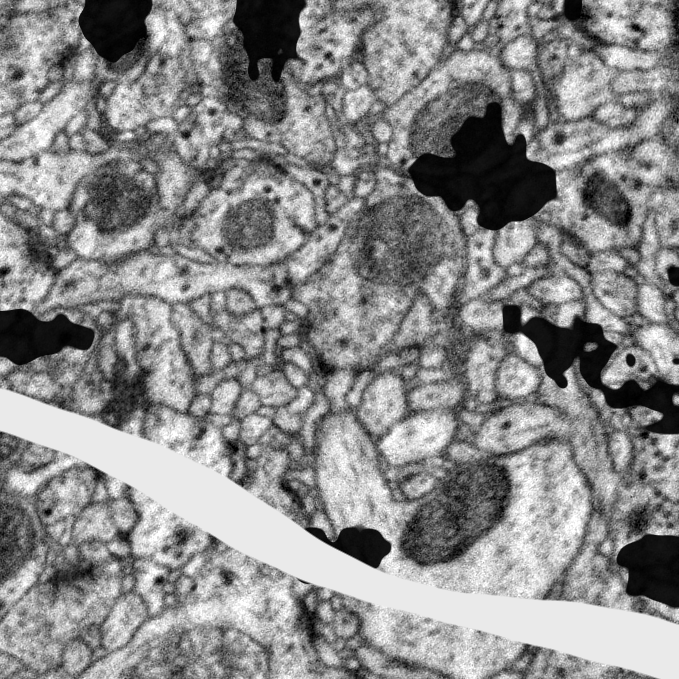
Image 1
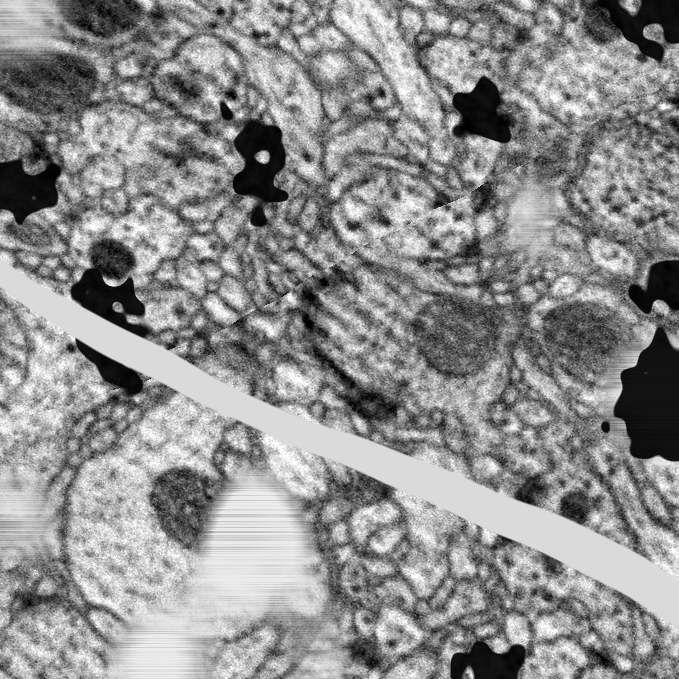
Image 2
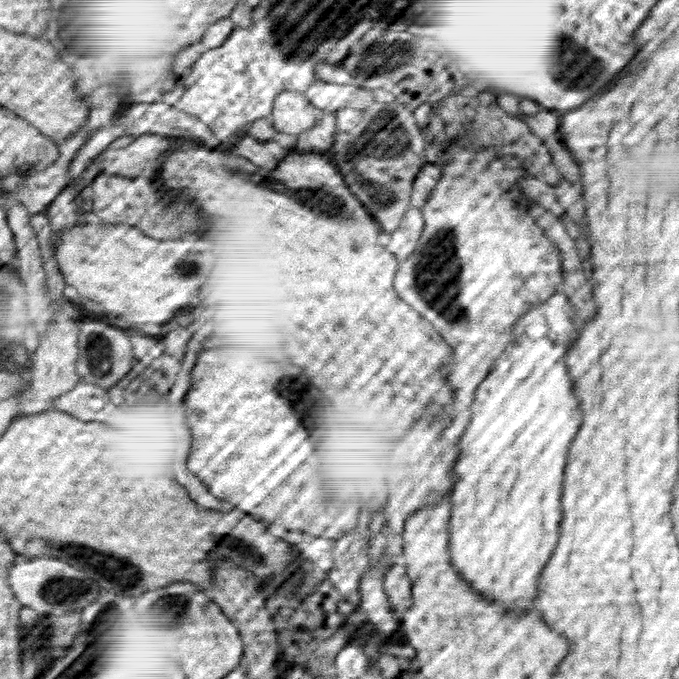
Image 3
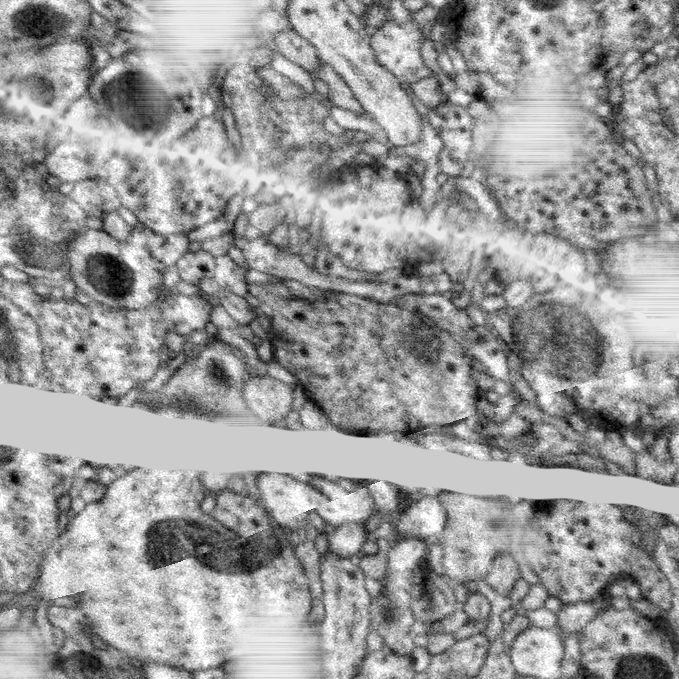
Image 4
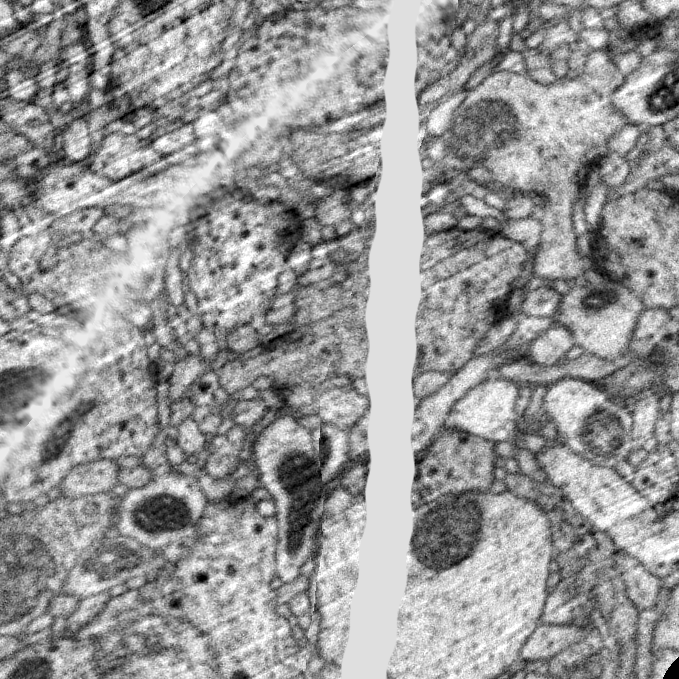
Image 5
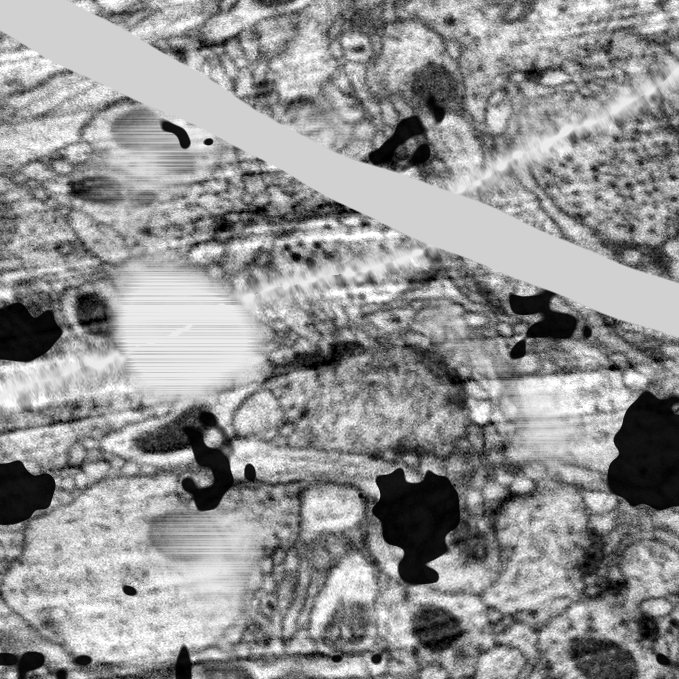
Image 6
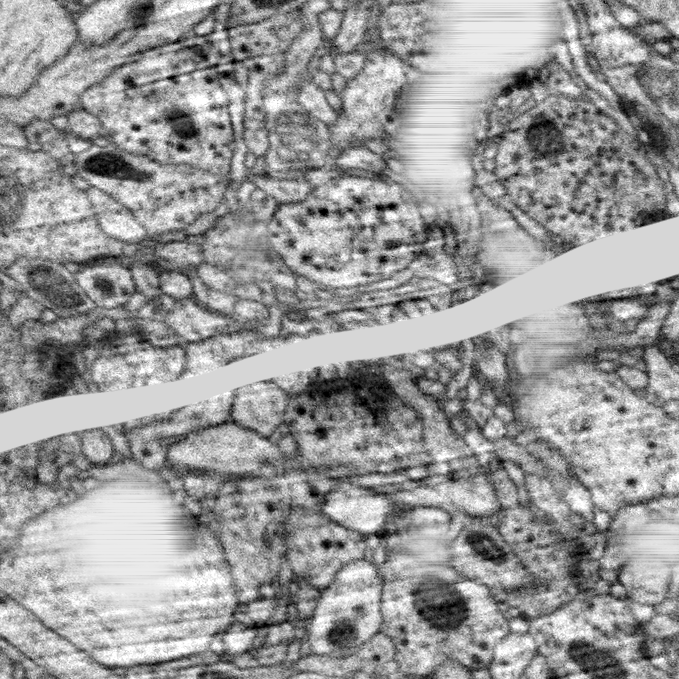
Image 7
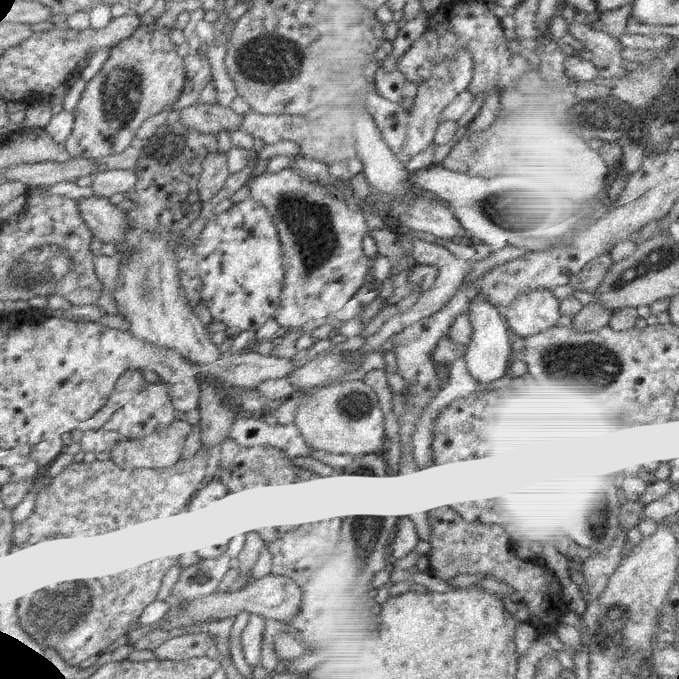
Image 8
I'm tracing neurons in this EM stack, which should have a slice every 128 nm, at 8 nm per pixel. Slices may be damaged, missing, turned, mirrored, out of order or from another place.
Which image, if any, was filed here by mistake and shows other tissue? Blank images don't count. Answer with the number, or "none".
3

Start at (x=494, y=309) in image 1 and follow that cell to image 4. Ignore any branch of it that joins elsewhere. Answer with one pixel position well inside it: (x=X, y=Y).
(x=478, y=533)

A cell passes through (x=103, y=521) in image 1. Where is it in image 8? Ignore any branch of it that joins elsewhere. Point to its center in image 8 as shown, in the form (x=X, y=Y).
(x=161, y=447)

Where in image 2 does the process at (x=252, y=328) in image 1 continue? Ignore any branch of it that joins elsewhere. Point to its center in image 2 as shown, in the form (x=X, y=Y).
(x=295, y=188)

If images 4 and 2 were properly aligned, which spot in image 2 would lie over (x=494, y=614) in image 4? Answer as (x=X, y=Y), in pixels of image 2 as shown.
(x=448, y=620)

